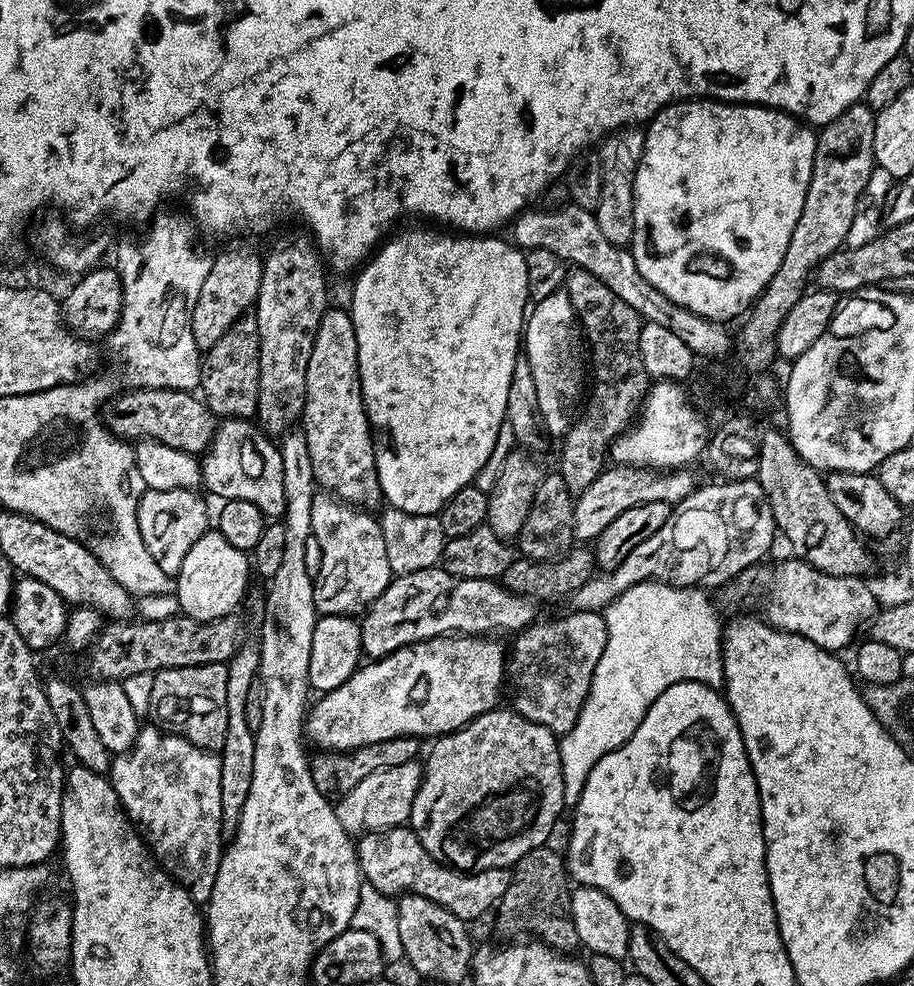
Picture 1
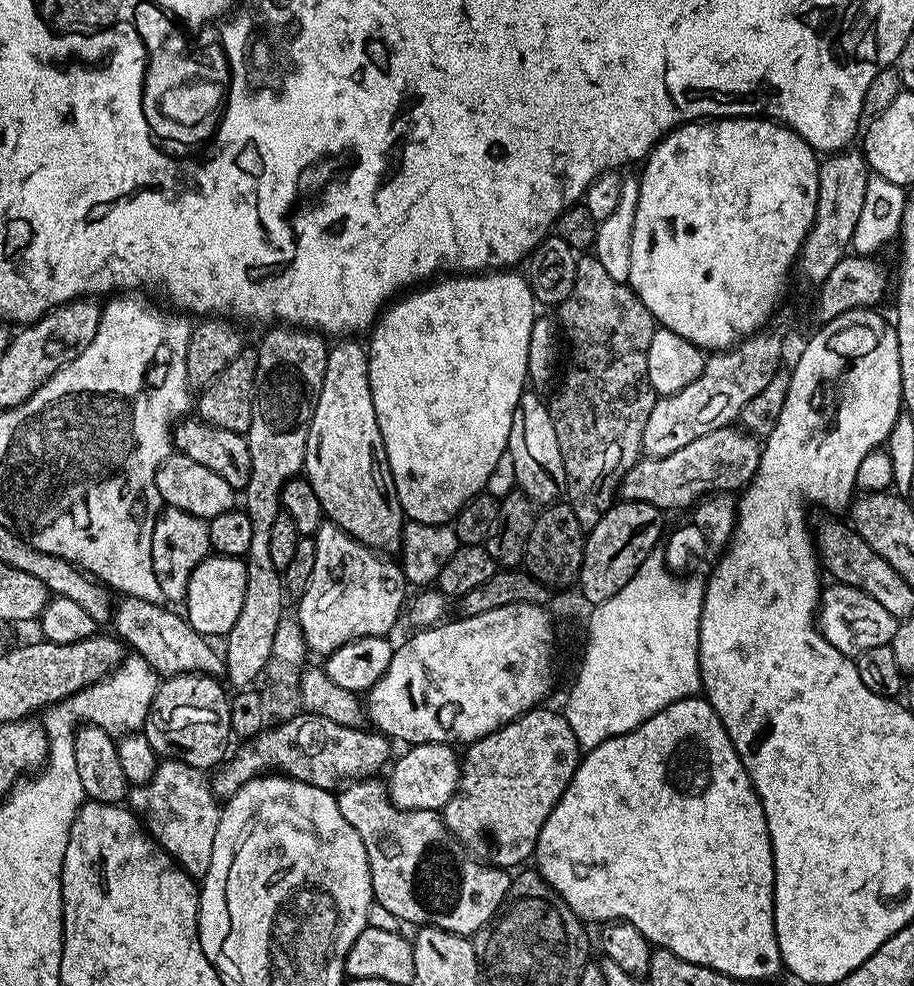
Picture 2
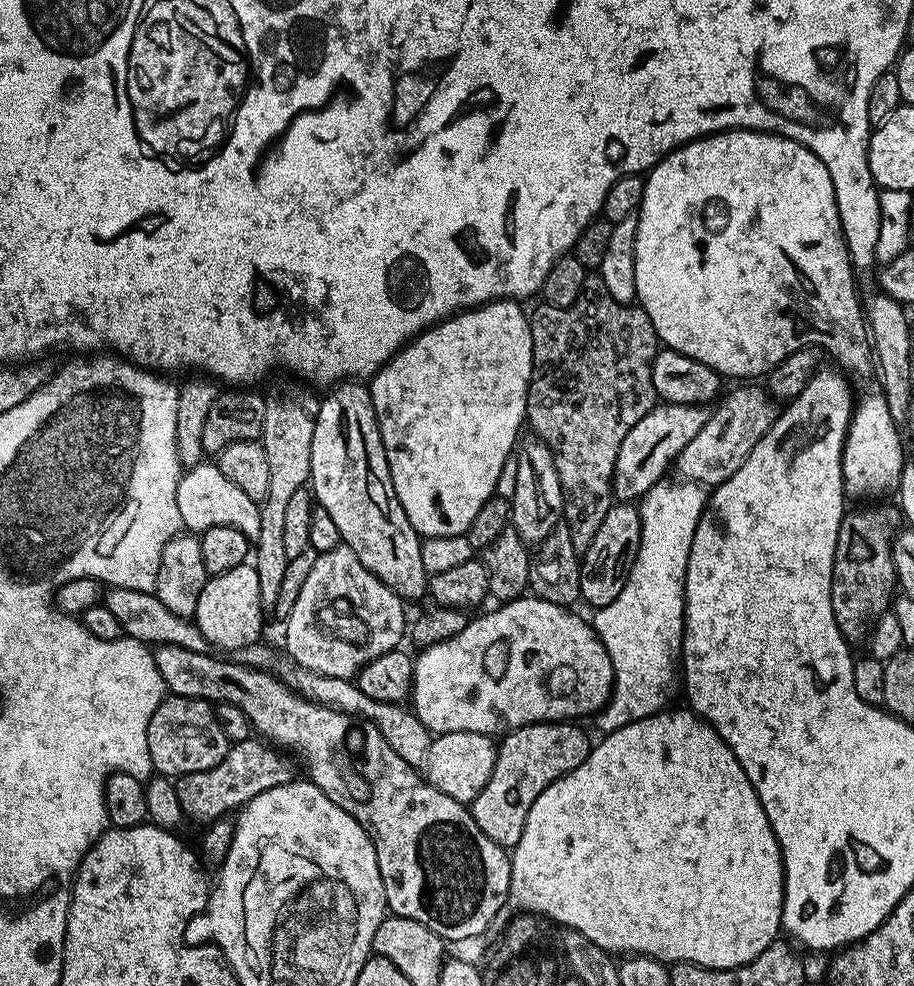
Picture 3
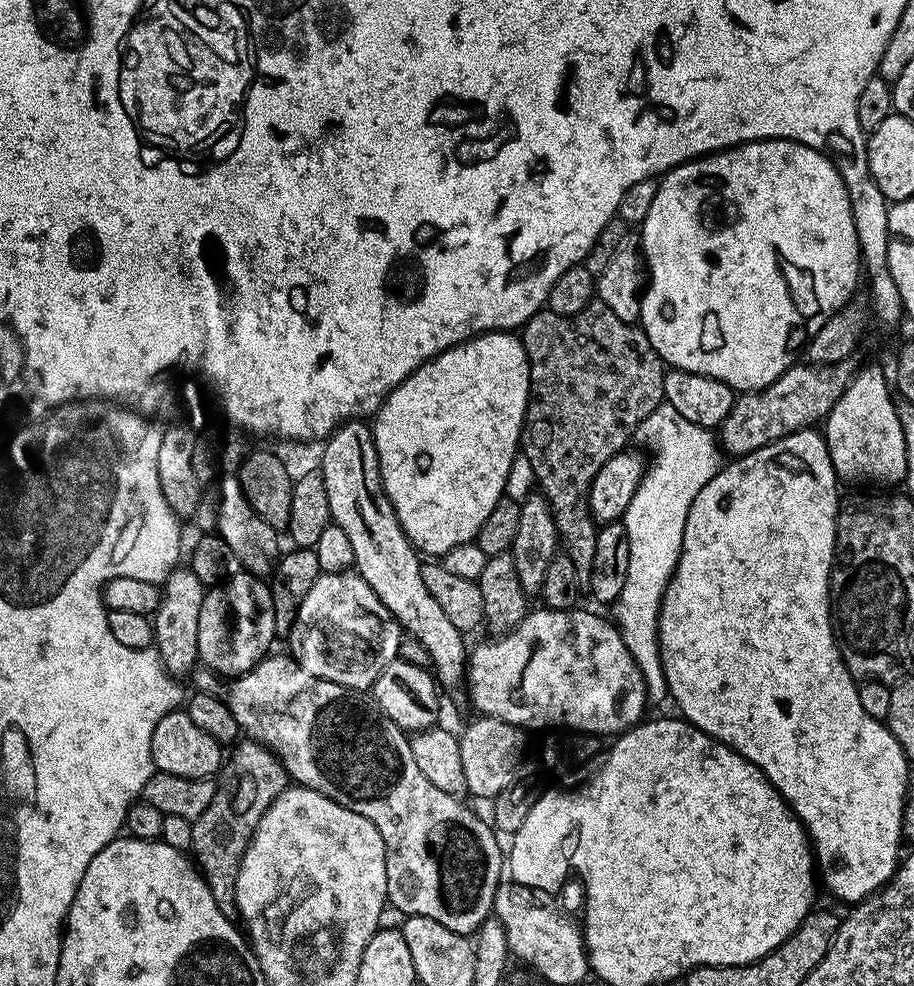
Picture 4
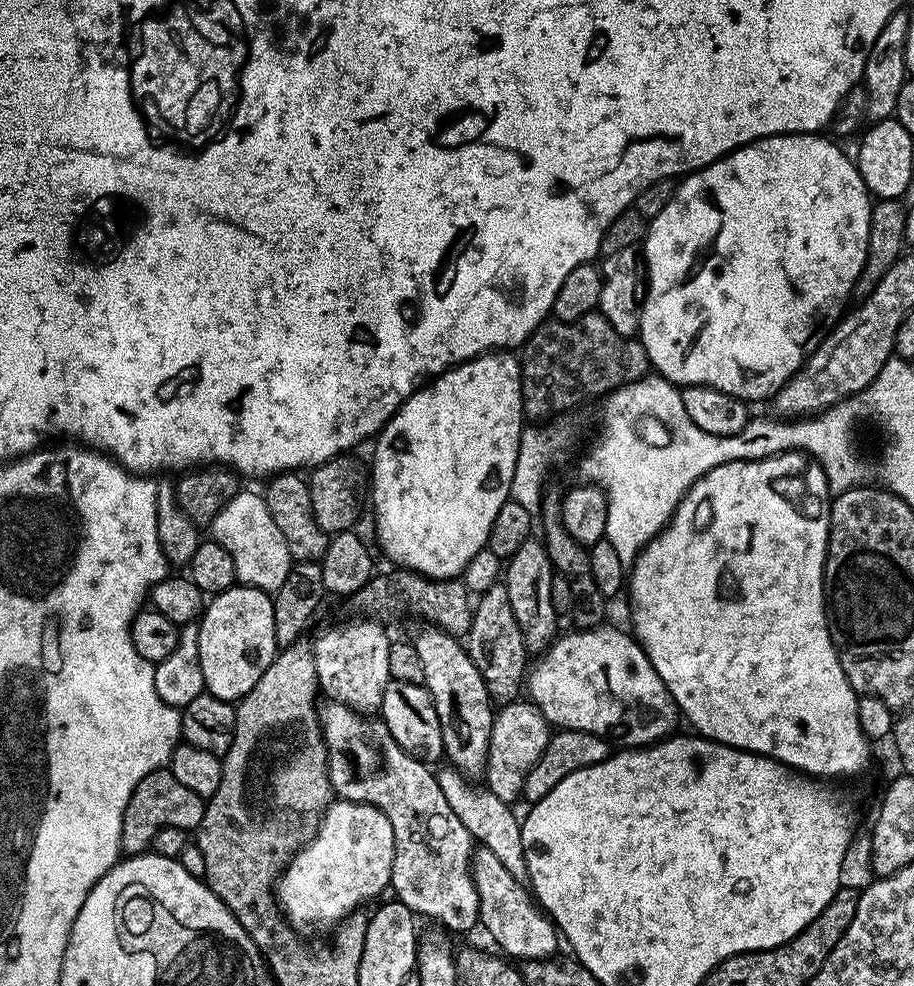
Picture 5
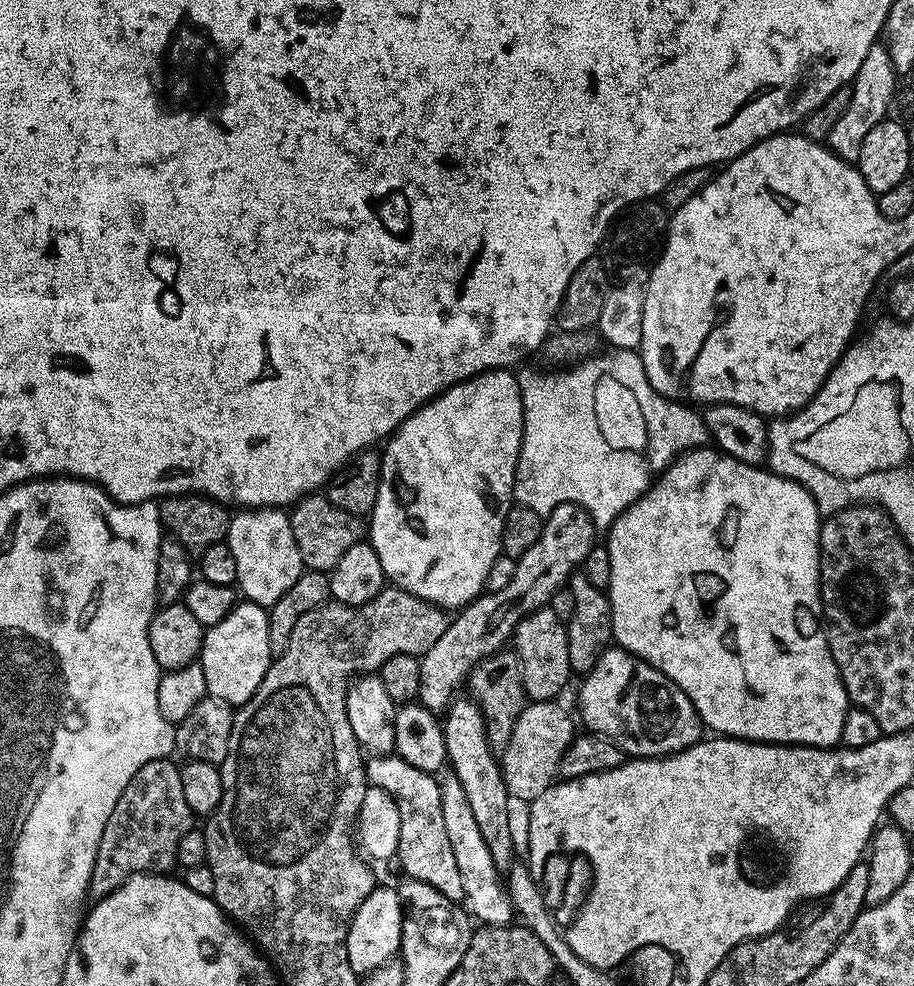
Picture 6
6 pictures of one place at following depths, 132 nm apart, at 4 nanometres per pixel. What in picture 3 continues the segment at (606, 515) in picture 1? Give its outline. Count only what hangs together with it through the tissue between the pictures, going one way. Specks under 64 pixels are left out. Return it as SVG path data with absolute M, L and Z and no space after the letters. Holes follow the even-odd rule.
M752 382L745 384L748 384L745 388L734 389L711 409L706 426L702 426L702 430L690 438L690 442L676 457L674 468L680 471L679 475L683 479L701 486L726 482L730 474L734 474L734 470L746 462L750 450L754 450L754 446L758 446L760 439L770 430L778 415L777 401L763 387L755 388Z

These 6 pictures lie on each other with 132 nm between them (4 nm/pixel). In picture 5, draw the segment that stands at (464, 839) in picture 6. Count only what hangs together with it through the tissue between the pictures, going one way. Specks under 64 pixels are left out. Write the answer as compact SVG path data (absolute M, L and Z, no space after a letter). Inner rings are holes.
M477 847L472 854L472 877L478 890L479 923L484 924L488 936L501 948L505 957L517 961L547 960L555 957L558 929L551 919L538 907L529 889L502 862L498 862L498 854Z

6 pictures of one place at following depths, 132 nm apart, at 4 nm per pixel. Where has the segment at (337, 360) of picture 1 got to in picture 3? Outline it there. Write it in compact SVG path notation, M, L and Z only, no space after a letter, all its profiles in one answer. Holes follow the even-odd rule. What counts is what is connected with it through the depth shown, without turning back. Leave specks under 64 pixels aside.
M340 382L329 392L332 393L328 397L325 395L320 401L320 409L314 426L314 442L310 446L310 491L315 503L324 508L326 514L330 514L330 518L334 518L334 526L338 526L338 534L343 547L350 549L358 558L358 562L362 562L362 566L366 566L366 570L370 570L370 574L378 577L387 588L394 590L405 601L411 602L411 600L418 599L420 595L423 597L428 591L429 574L422 566L422 538L414 530L414 526L410 526L410 518L406 518L406 510L402 510L402 502L398 502L398 498L394 494L394 482L390 478L390 466L386 462L386 450L382 446L382 434L376 421L376 411L372 405L369 385L364 382Z

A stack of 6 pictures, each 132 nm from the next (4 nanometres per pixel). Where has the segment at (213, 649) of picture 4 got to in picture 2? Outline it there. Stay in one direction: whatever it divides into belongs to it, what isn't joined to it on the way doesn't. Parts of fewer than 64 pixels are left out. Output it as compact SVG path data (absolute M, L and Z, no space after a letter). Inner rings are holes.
M209 554L194 570L188 587L186 601L186 619L194 630L198 630L205 638L212 636L227 637L229 630L238 622L238 614L242 611L242 598L246 598L246 563L234 556Z

